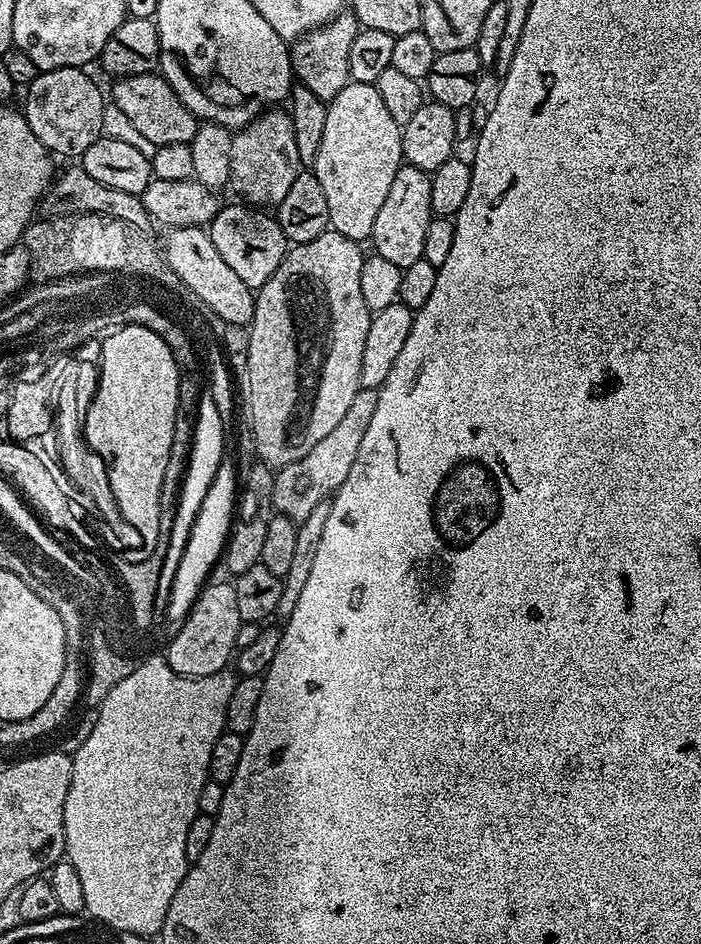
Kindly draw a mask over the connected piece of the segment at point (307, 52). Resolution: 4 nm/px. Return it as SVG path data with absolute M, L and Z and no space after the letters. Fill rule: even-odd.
M345 10L320 27L316 27L305 36L299 36L291 45L293 77L306 90L318 94L318 98L325 102L333 100L348 85L350 74L350 46L354 38L360 33L362 25L351 11Z

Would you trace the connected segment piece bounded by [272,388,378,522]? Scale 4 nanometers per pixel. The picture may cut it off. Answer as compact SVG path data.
M361 388L358 394L354 394L354 402L350 402L350 407L346 409L346 415L339 420L338 426L334 426L334 430L330 430L330 434L326 434L326 438L322 438L322 442L318 442L318 446L314 446L310 450L310 454L306 454L306 458L298 458L298 462L290 462L273 475L272 508L279 515L293 522L305 520L313 512L314 506L325 503L339 490L342 482L346 482L346 474L350 474L350 466L354 466L354 458L358 458L358 450L362 447L362 438L370 427L370 418L374 418L374 409L377 406L377 389Z

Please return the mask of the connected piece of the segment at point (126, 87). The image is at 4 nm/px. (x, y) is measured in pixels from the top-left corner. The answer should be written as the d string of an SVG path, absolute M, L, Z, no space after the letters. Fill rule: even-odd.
M156 72L134 74L117 79L113 84L116 85L112 88L112 96L110 92L111 103L116 104L118 110L122 110L122 114L126 114L126 118L130 118L131 124L150 142L154 142L157 146L161 144L190 144L195 138L198 127L196 116L190 110L186 110L186 106L178 98L178 94L174 94L174 90L164 81L163 76Z

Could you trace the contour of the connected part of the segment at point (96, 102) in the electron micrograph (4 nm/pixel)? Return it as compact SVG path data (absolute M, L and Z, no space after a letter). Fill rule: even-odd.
M59 68L49 72L40 72L34 78L34 82L27 85L28 97L25 98L24 105L22 105L26 122L30 130L34 130L38 142L42 142L42 146L46 146L48 151L57 157L83 157L84 152L90 150L90 146L94 146L94 142L99 140L103 133L102 114L106 107L106 96L105 93L104 96L100 93L99 86L86 73L84 68Z

